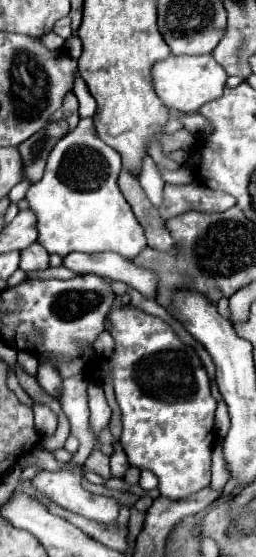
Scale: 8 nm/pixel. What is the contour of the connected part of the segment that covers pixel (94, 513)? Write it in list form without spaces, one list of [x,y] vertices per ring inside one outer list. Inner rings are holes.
[[[41,471],[31,479],[35,491],[45,495],[55,505],[83,515],[87,519],[95,519],[99,523],[115,523],[119,505],[111,497],[91,495],[81,487],[81,473],[73,471]]]

